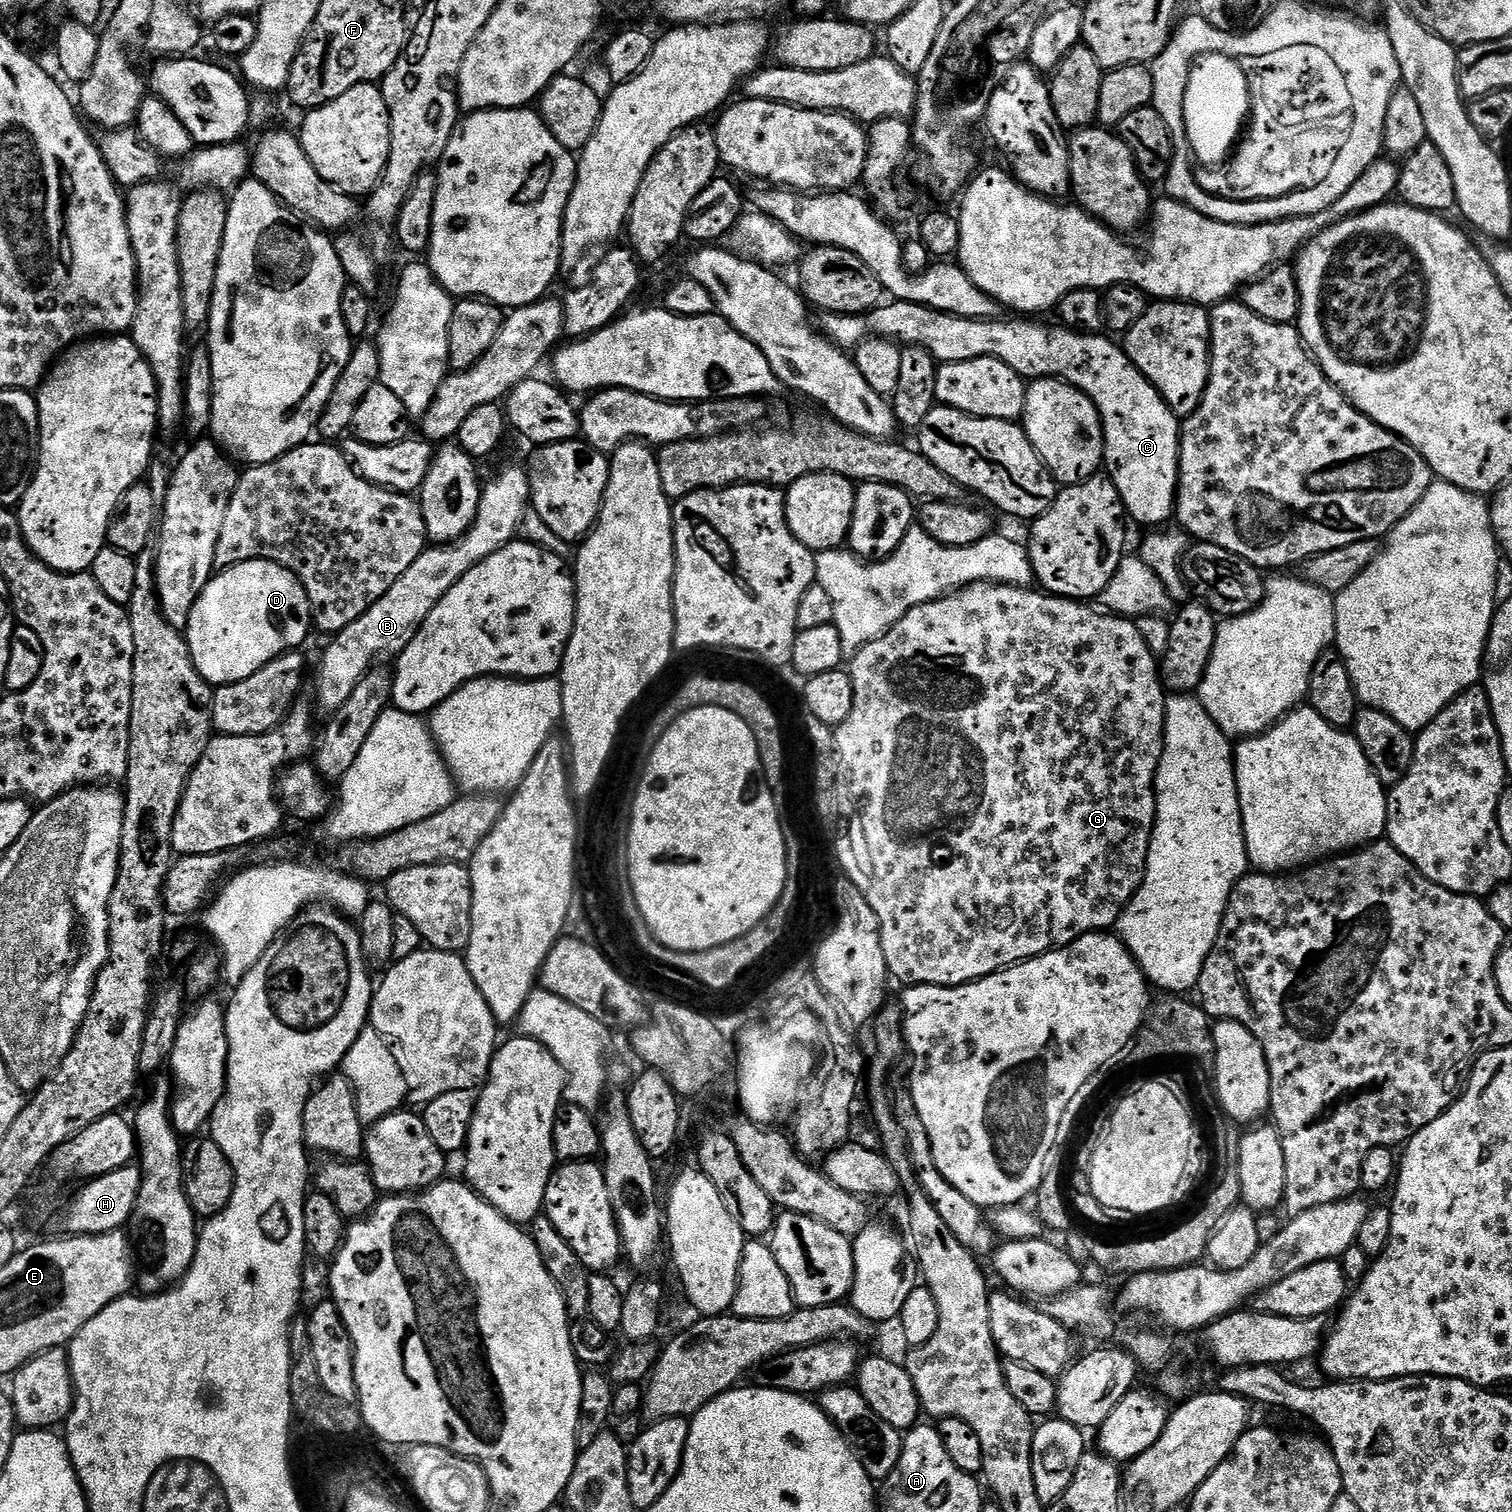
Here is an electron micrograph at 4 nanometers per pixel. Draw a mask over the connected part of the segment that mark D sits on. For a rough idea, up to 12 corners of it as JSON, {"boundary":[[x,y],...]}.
{"boundary":[[273,560],[217,571],[188,619],[202,678],[250,678],[312,627]]}

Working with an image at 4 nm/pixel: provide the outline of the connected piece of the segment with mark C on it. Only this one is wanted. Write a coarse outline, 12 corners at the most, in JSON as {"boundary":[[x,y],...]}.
{"boundary":[[888,302],[825,315],[940,364],[998,358],[1085,392],[1129,521],[1173,519],[1181,417],[1104,334]]}

